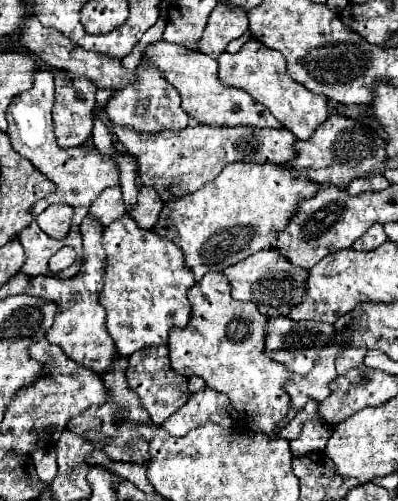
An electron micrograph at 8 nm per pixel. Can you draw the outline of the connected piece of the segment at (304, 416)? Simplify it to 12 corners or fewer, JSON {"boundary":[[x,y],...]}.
{"boundary":[[223,273],[189,289],[173,371],[225,393],[241,425],[293,441],[291,409],[293,371],[267,355],[267,317]]}

